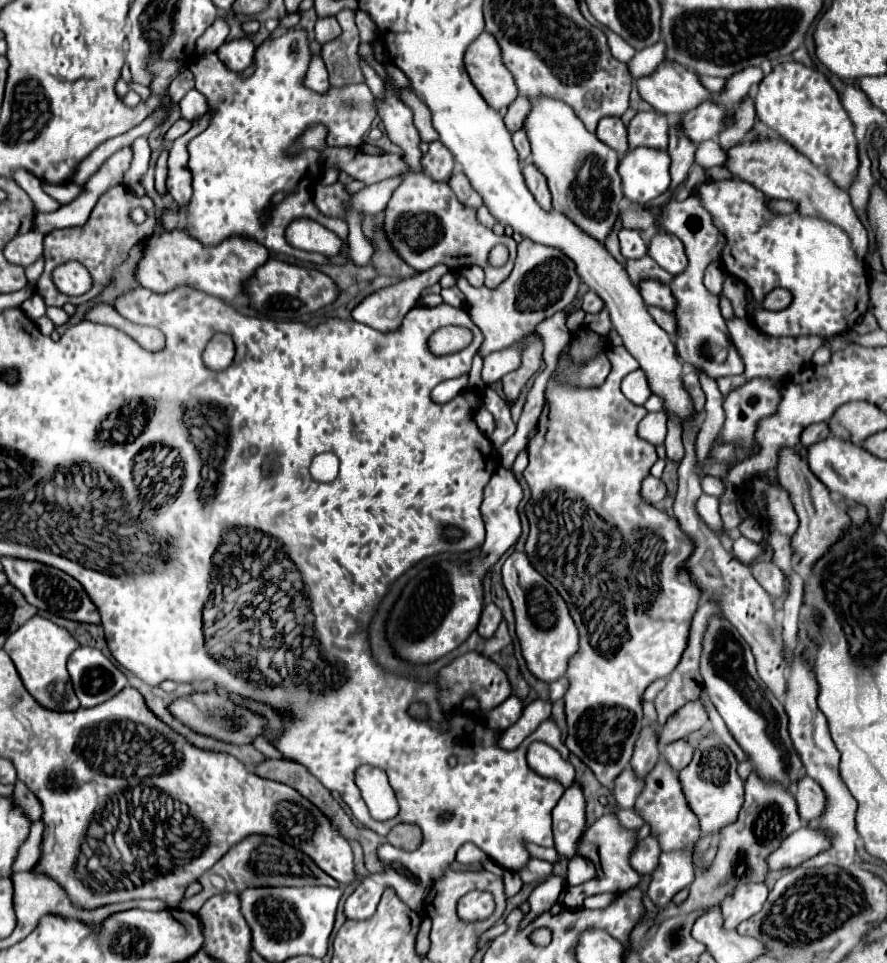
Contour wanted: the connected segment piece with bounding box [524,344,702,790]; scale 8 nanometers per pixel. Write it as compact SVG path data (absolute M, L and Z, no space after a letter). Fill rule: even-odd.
M568 344L558 355L551 379L588 390L554 384L546 390L546 404L538 418L538 434L528 442L530 464L524 470L524 478L532 488L526 514L530 520L526 556L566 600L580 634L580 648L574 658L570 658L566 670L568 690L564 694L564 712L568 734L564 744L594 772L600 784L612 790L612 780L630 764L634 742L644 726L642 694L648 684L668 676L680 662L688 640L690 618L696 612L702 592L684 570L684 562L694 548L690 538L680 530L674 518L648 506L640 498L646 466L652 466L658 456L654 446L648 446L636 436L636 426L647 410L626 400L620 390L622 378L640 368L638 362L624 346L610 346L606 354L600 352L582 366L570 366L565 360L567 347Z

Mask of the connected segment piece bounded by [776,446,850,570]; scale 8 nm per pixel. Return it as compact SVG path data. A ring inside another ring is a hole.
M800 446L796 448L786 448L786 450L778 450L778 478L782 482L782 486L790 492L796 514L800 518L800 528L796 530L796 534L790 540L790 546L794 550L794 556L798 560L798 564L806 566L808 570L814 566L814 562L818 562L822 558L822 554L826 554L826 550L830 550L830 546L834 546L834 542L838 542L848 526L850 526L850 516L846 514L842 504L836 504L828 492L828 488L810 472L808 462L798 454Z

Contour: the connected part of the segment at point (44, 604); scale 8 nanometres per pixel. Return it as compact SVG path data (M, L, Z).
M2 558L2 566L4 566L8 582L12 586L16 586L24 594L24 598L38 610L50 608L58 616L68 618L68 620L76 620L76 622L84 622L84 624L100 624L100 614L98 614L96 606L90 602L88 594L80 586L80 582L76 582L72 576L68 576L60 570L54 570L50 566L42 566L40 562L24 562L24 560L16 560L16 558Z

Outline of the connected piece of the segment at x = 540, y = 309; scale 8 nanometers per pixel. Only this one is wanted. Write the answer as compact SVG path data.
M522 240L518 244L518 256L514 270L510 276L495 289L472 288L458 270L452 272L456 276L456 286L466 296L468 314L472 322L484 332L484 344L478 353L484 358L488 354L504 350L514 342L522 340L526 334L534 332L534 328L550 318L552 314L564 310L576 296L580 278L574 270L574 262L568 260L560 250L534 244L530 240Z

